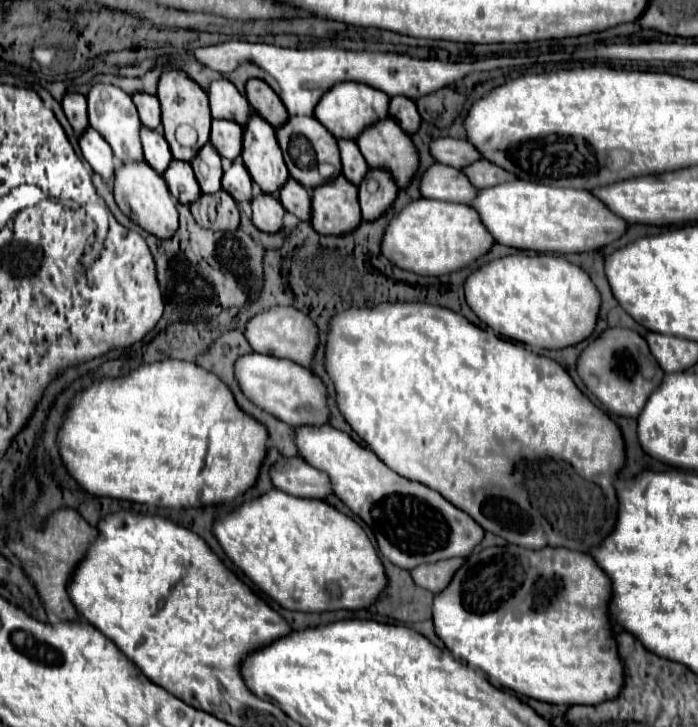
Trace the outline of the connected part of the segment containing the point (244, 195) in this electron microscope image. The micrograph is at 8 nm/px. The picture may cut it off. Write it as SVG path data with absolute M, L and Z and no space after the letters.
M235 158L223 172L223 190L227 190L237 202L249 202L253 194L253 180L241 158Z

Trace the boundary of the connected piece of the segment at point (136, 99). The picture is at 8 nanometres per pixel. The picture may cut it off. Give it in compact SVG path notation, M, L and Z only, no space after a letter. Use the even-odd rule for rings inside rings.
M135 92L133 96L133 104L139 110L139 118L145 126L151 128L159 128L161 126L161 112L159 112L159 100L153 94L145 94L145 92Z

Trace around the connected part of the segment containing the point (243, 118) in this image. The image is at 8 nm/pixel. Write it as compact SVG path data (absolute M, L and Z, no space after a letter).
M221 78L221 80L211 82L207 96L209 96L209 106L211 106L213 118L235 120L241 126L247 124L247 114L251 114L251 106L249 106L247 98L241 96L229 80Z

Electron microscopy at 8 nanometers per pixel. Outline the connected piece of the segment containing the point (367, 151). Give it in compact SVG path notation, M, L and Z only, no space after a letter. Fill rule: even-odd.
M391 116L367 126L355 142L369 166L391 166L399 186L409 184L419 164L417 152L411 138Z

